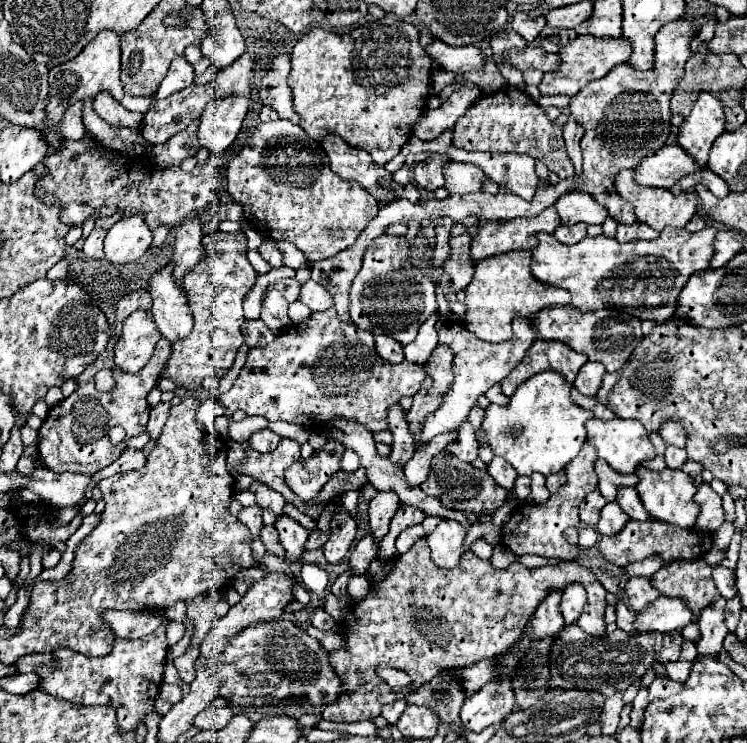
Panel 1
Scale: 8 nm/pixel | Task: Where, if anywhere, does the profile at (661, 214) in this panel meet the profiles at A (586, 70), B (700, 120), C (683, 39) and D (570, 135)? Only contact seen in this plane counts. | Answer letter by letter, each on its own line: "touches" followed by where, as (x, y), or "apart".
A: apart
B: apart
C: touches (622, 195)
D: apart

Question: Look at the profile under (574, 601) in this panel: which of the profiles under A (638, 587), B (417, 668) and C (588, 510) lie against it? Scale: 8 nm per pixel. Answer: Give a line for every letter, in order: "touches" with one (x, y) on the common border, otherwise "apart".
A: apart
B: touches (586, 596)
C: apart

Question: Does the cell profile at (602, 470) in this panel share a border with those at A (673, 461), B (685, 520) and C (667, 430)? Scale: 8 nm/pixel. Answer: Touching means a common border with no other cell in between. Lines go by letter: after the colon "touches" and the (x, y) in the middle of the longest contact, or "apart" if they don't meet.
A: apart
B: touches (637, 480)
C: apart

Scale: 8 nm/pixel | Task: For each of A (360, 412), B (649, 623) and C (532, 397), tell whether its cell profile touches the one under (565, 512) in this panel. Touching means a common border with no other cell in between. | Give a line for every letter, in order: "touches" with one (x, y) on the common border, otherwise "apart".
A: apart
B: apart
C: touches (575, 456)

